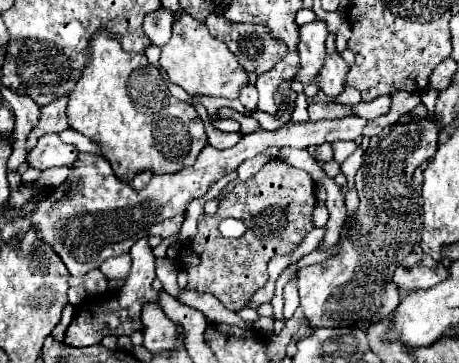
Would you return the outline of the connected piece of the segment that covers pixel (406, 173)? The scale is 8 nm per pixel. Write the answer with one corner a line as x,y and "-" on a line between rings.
406,116
370,138
364,164
356,174
360,206
344,222
338,252
322,264
304,266
298,272
300,308
312,328
370,328
390,318
400,302
392,282
392,266
420,242
422,194
416,190
412,174
436,154
436,148
438,126
430,118
412,120

